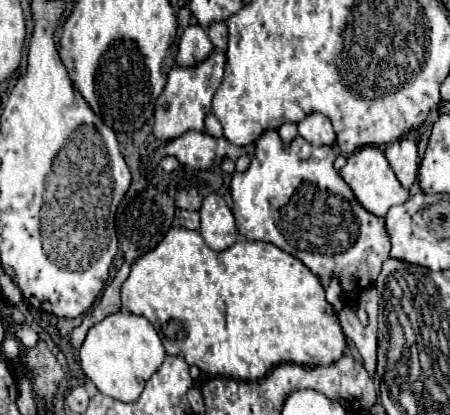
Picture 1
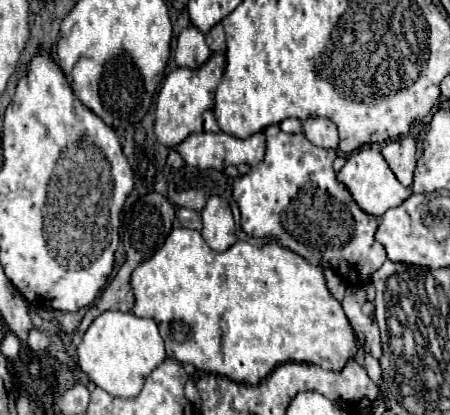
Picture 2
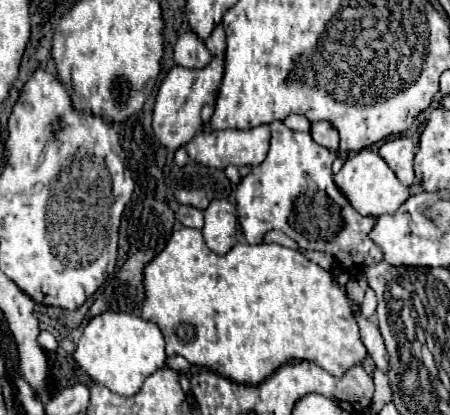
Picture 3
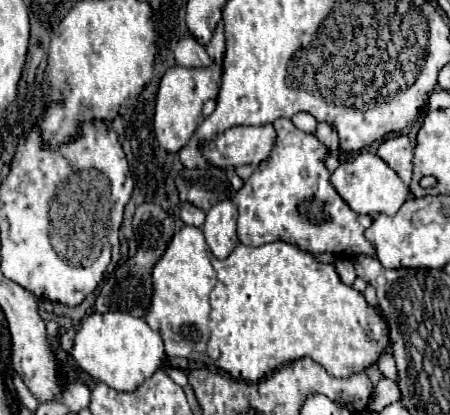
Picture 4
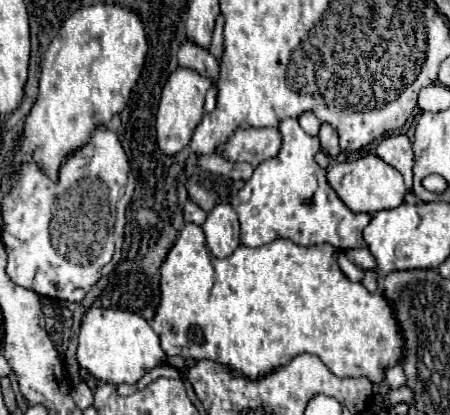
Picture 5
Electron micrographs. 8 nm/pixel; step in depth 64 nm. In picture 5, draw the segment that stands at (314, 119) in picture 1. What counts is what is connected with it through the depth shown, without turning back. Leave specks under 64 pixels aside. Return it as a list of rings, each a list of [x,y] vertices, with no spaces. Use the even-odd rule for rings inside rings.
[[[322,124],[320,126],[320,146],[324,152],[328,152],[330,156],[338,156],[340,152],[340,146],[338,146],[338,136],[336,136],[336,130],[330,126],[330,124]]]

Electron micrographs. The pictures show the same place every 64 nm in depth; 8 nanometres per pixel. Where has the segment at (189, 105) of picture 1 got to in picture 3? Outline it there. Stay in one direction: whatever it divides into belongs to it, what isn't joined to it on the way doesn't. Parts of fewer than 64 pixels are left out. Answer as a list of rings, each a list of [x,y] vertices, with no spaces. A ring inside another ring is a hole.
[[[216,56],[210,60],[210,64],[206,68],[190,70],[190,68],[174,66],[166,74],[166,78],[162,80],[160,90],[156,94],[154,122],[152,122],[154,134],[162,146],[166,146],[168,150],[176,150],[176,148],[184,146],[196,132],[202,130],[200,110],[204,104],[212,106],[216,102],[222,76],[224,76],[224,60],[220,60]]]

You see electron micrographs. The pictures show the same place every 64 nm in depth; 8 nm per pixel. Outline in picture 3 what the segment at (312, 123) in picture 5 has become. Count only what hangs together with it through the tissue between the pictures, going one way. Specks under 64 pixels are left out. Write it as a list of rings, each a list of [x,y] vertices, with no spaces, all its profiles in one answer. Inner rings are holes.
[[[292,114],[292,116],[288,116],[288,118],[284,120],[284,126],[286,126],[286,128],[290,128],[290,130],[308,132],[308,128],[310,128],[310,122],[308,122],[304,116],[296,116],[296,114]]]

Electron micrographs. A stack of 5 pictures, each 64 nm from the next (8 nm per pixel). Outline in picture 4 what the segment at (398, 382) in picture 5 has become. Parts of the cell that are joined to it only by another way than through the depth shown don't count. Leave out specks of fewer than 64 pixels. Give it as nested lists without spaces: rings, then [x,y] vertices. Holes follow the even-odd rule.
[[[384,350],[384,352],[380,354],[380,358],[378,358],[378,368],[380,368],[380,372],[382,372],[386,378],[396,380],[396,364],[394,364],[390,352]]]

